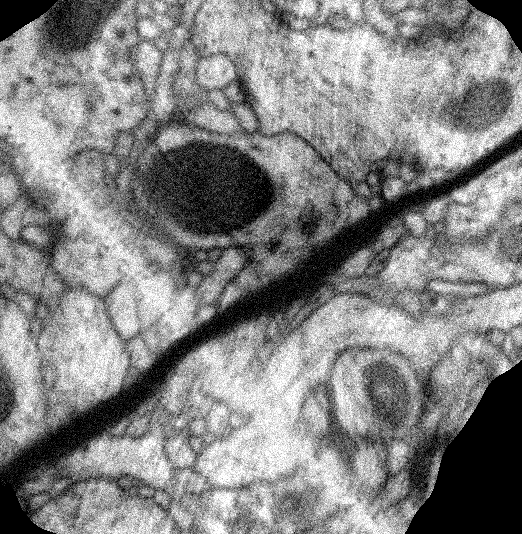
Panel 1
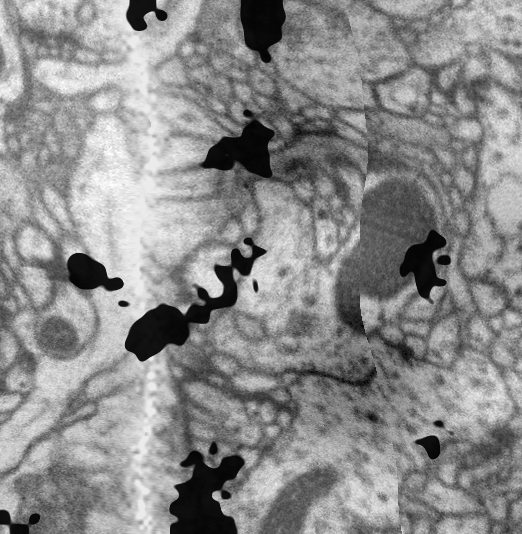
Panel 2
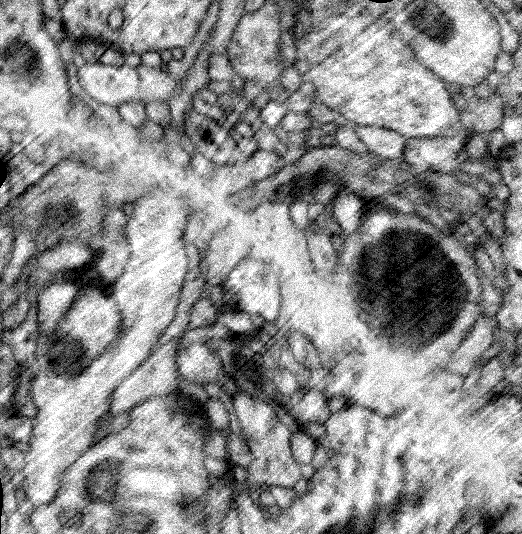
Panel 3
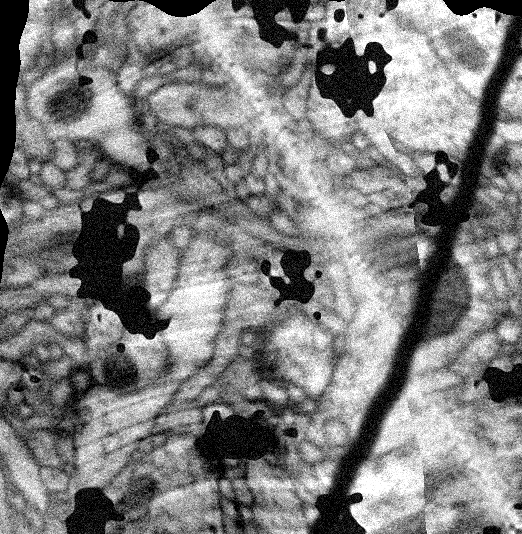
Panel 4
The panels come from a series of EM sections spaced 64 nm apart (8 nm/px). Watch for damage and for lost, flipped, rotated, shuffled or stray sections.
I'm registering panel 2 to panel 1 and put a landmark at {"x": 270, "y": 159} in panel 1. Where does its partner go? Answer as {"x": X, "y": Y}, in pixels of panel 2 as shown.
{"x": 359, "y": 346}

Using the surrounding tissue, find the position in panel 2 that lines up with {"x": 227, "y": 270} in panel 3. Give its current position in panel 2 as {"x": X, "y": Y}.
{"x": 183, "y": 250}

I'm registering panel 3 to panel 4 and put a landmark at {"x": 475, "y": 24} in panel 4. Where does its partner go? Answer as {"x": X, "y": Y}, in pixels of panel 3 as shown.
{"x": 447, "y": 1}

